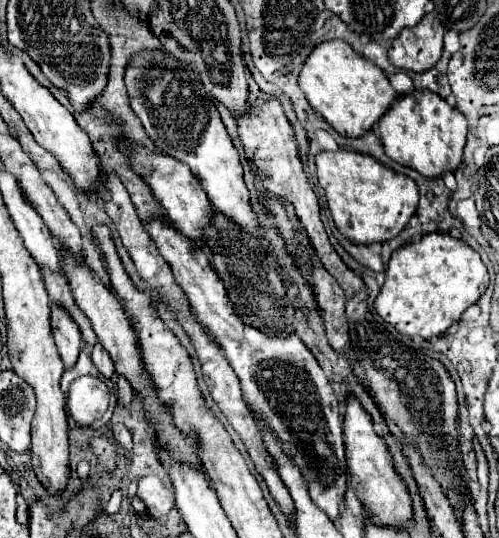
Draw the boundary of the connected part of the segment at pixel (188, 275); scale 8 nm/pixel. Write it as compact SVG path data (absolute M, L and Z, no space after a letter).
M151 219L145 223L149 237L155 241L163 259L171 265L173 275L181 289L185 291L191 309L195 311L199 323L217 339L219 347L225 351L229 365L241 381L243 397L261 419L271 423L275 435L279 435L283 449L309 483L311 499L317 507L323 507L331 519L337 519L345 497L345 445L341 429L339 403L331 381L317 363L315 355L305 347L297 335L287 339L267 337L265 333L245 325L231 311L227 303L227 293L219 277L209 267L207 255L189 237L179 233L171 223L161 219Z

